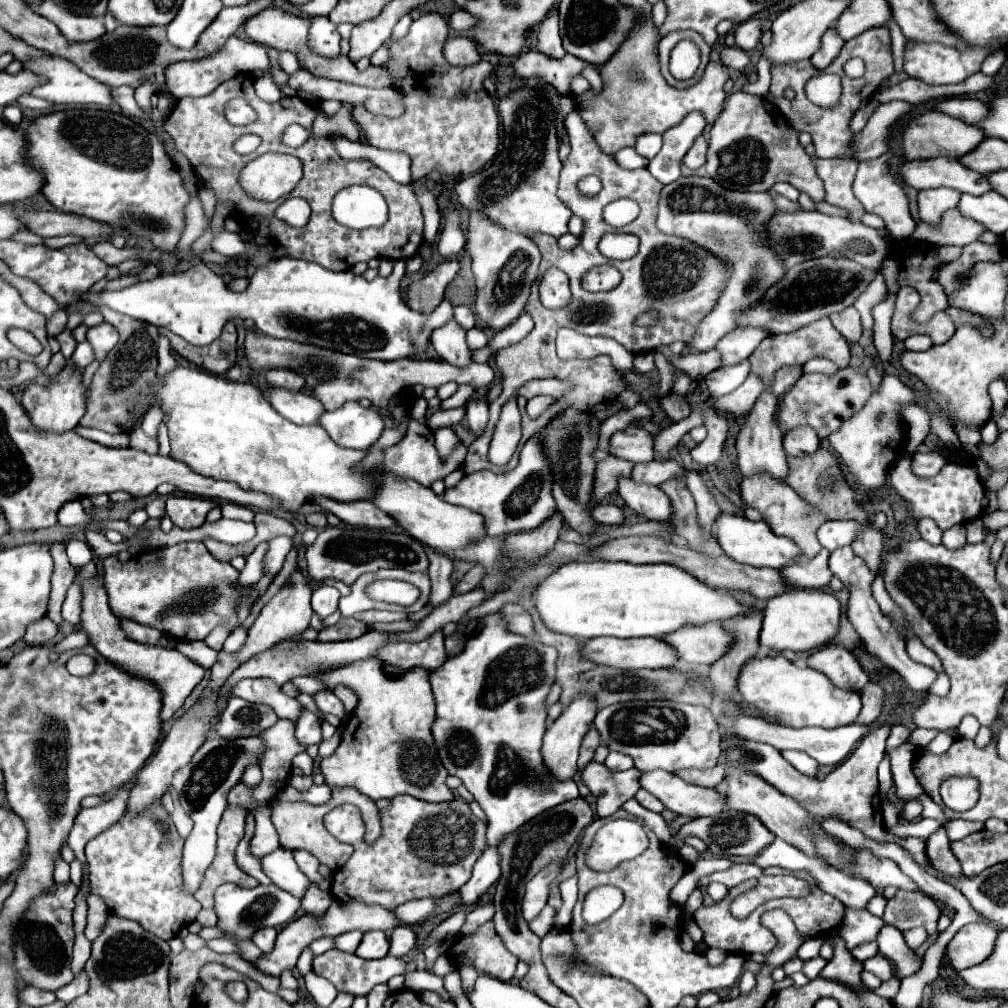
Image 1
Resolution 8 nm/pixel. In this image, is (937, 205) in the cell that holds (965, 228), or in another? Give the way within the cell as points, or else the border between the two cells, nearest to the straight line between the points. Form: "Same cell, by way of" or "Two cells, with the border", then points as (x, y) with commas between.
Two cells, with the border (919, 221), (923, 221), (930, 227), (939, 227), (941, 225), (941, 222), (943, 221), (944, 213), (959, 208)

